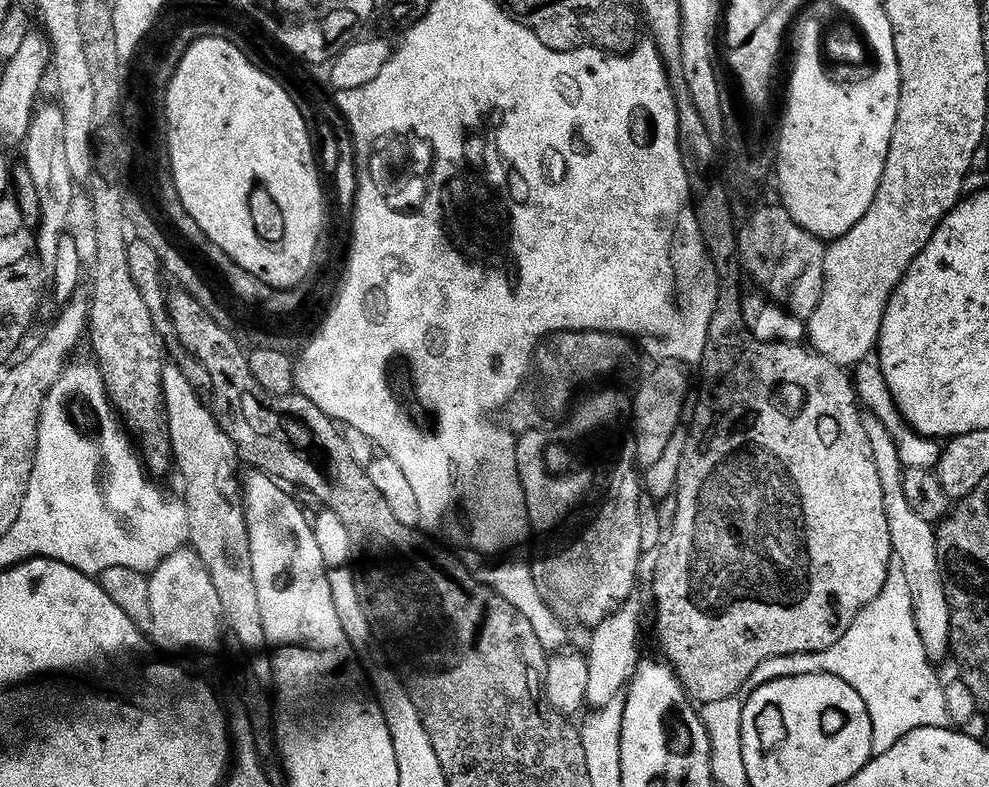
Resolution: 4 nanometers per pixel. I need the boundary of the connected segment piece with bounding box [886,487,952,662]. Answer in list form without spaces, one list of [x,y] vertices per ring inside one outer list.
[[[889,487],[886,491],[888,521],[892,524],[892,547],[895,555],[904,563],[904,568],[913,576],[910,591],[915,599],[915,614],[920,633],[933,661],[949,659],[950,629],[952,628],[952,608],[946,595],[946,580],[942,575],[940,551],[936,549],[936,534],[933,525],[920,520],[912,509],[908,496],[900,488]]]

